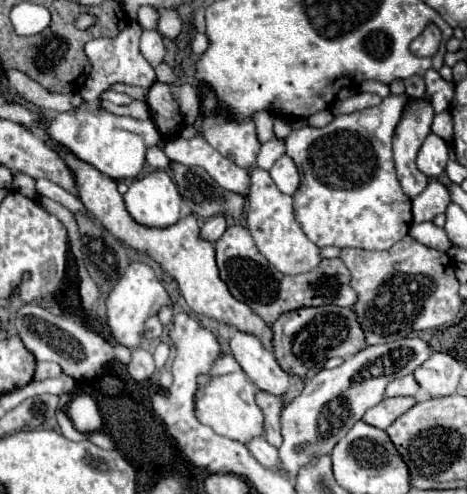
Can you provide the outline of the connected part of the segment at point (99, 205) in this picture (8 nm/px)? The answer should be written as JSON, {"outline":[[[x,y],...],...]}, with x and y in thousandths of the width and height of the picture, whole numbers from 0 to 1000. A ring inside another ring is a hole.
{"outline":[[[109,285],[113,306],[126,310],[126,318],[143,330],[143,338],[156,346],[161,370],[165,370],[165,391],[169,403],[178,407],[178,415],[186,419],[186,427],[195,435],[203,435],[203,443],[251,484],[259,484],[263,492],[272,492],[276,500],[310,512],[319,524],[328,524],[332,532],[340,532],[340,540],[349,545],[353,557],[370,561],[383,577],[388,597],[396,601],[400,617],[426,634],[426,638],[443,638],[452,646],[478,650],[512,670],[529,670],[550,678],[563,698],[572,706],[580,706],[580,666],[567,650],[559,650],[525,613],[507,609],[486,577],[469,565],[469,549],[460,536],[460,500],[448,488],[435,488],[426,480],[426,451],[418,443],[418,435],[400,435],[388,439],[379,451],[370,451],[370,460],[302,460],[302,451],[293,451],[263,407],[263,395],[251,387],[251,366],[233,362],[229,354],[216,354],[216,346],[208,346],[203,338],[191,338],[191,330],[173,330],[173,322],[165,322],[161,314],[148,314],[148,306],[139,306],[139,298],[122,298],[122,289]]]}

